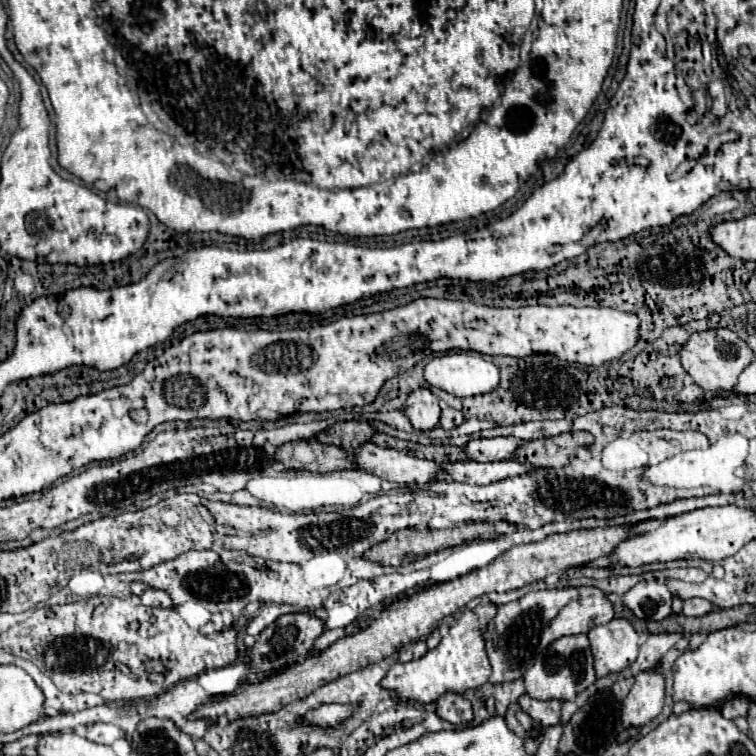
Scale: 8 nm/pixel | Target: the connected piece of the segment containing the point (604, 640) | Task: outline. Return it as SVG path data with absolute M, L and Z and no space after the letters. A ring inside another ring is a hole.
M614 618L608 624L594 626L588 632L596 676L620 672L638 656L638 632L624 618Z

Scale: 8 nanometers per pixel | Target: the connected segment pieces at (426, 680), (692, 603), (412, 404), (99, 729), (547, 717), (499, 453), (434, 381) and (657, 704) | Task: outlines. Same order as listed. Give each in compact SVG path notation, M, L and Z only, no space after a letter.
M480 604L472 610L464 610L434 650L428 650L418 660L396 662L386 676L386 684L396 690L400 700L418 700L424 704L438 700L444 692L462 694L468 688L480 688L488 682L492 672L490 660L486 656L486 630L494 616L496 604Z
M688 598L688 600L684 600L682 614L684 616L704 616L704 614L708 614L712 610L714 610L714 606L708 600L704 600L704 598Z
M418 388L410 392L406 400L406 416L416 430L430 430L438 424L440 406L438 398L428 388Z
M96 722L96 724L86 726L86 738L92 742L98 742L98 744L110 744L118 736L120 736L120 728L114 724Z
M528 694L520 696L518 704L522 706L522 710L540 726L548 728L548 726L556 726L560 722L560 700L536 700Z
M474 438L464 446L464 452L474 462L496 462L510 460L514 450L522 444L520 438Z
M448 352L428 360L428 364L424 366L424 378L430 386L436 386L454 396L474 396L494 390L500 382L500 372L490 360L484 360L476 352Z
M642 670L634 676L634 686L622 702L622 724L644 726L664 708L666 680L658 670Z

